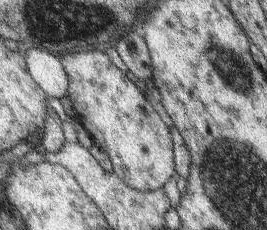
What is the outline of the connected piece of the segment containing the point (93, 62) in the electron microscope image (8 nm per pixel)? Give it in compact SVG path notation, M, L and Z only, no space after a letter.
M101 51L71 53L59 56L59 60L68 80L66 96L75 109L75 119L108 156L112 172L132 189L143 192L161 189L177 169L169 130L157 112Z

